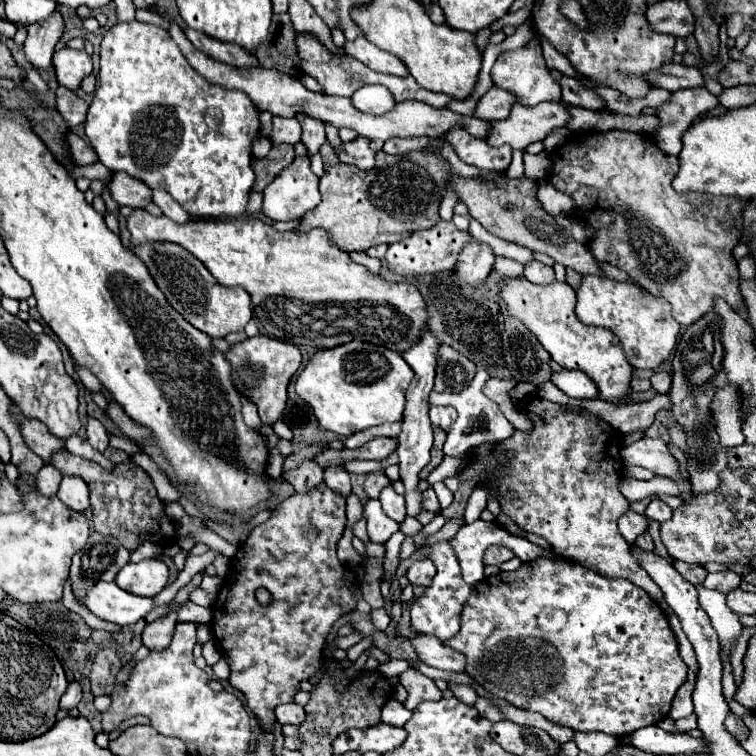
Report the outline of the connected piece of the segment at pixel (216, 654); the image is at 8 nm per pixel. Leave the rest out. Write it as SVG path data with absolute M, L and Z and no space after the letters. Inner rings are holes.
M208 641L203 645L202 656L205 658L207 664L212 666L220 660L222 651L215 641Z

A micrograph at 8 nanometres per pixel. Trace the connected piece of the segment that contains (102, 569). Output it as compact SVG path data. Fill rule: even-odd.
M91 532L87 546L73 556L71 588L77 602L83 602L85 592L97 582L115 580L117 572L129 562L131 552L111 534Z

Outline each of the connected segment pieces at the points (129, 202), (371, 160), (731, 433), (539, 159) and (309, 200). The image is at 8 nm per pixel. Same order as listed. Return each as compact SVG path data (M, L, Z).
M117 172L109 180L109 192L119 206L131 208L145 208L151 202L151 188L125 172Z
M357 138L357 140L353 140L353 142L343 144L343 146L337 150L337 156L339 156L341 162L353 164L353 166L357 166L359 170L371 170L371 168L375 168L375 152L371 150L369 144L371 144L369 140Z
M729 386L719 388L711 404L711 410L715 412L721 444L727 448L741 446L745 442L745 436L741 432L741 422L739 422L739 392L735 392L735 388Z
M545 151L533 155L525 152L524 157L524 174L531 180L539 180L549 175L551 171L552 161Z
M307 156L295 158L263 190L263 214L271 220L299 220L319 202L319 178L313 174Z

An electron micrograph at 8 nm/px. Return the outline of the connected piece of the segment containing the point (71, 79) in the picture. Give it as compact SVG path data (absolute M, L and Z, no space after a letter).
M61 48L53 54L53 66L59 84L63 84L69 90L77 90L81 80L93 72L91 56L85 50Z

